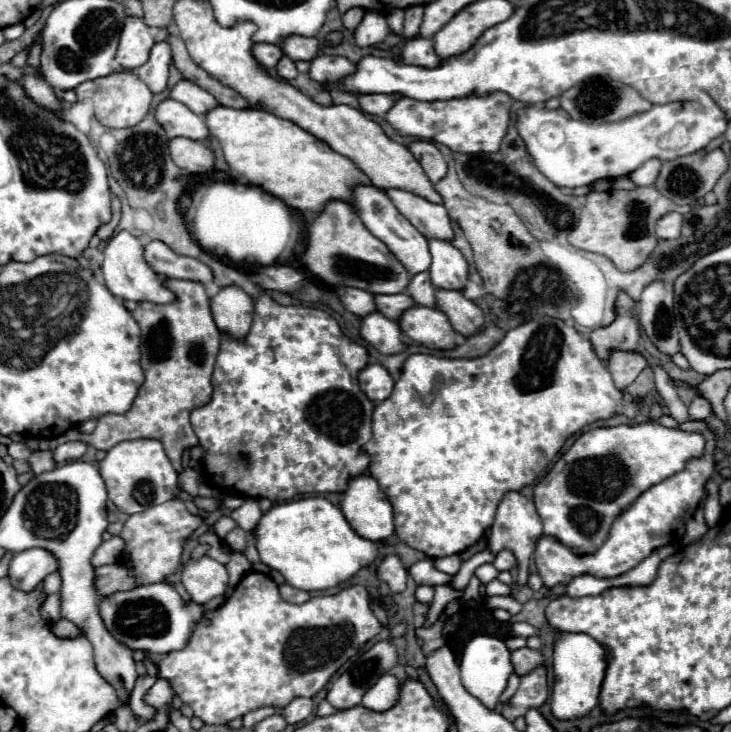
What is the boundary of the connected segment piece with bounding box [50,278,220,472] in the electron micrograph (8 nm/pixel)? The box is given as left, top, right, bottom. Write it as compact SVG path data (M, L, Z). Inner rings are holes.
M160 278L164 282L164 286L168 290L172 290L176 294L176 300L170 304L154 304L154 302L140 302L136 306L136 310L132 312L134 320L138 322L140 330L142 330L142 370L144 370L144 384L138 388L136 400L132 404L132 408L126 414L104 414L98 420L98 426L92 434L82 434L77 429L72 428L64 434L50 440L50 449L54 450L61 443L73 440L82 440L86 444L96 446L98 450L110 450L112 446L116 446L118 442L124 440L138 440L138 438L150 438L150 440L158 440L162 442L172 466L180 472L182 464L182 452L190 446L198 444L198 438L190 426L190 412L196 406L202 406L210 400L212 396L212 384L210 384L210 376L212 376L212 368L220 350L220 330L214 324L212 312L210 312L210 298L204 290L204 286L200 282L192 282L192 280L172 280L172 278Z

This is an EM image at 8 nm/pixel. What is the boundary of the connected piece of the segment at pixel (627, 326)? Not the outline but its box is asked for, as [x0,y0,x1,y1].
[588,292,640,360]

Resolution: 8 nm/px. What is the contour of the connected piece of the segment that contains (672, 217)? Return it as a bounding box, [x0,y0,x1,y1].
[656,212,682,238]

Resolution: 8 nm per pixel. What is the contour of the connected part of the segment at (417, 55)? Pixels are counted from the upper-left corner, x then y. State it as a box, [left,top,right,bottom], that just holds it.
[402,38,442,68]

